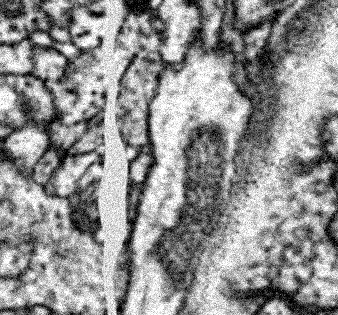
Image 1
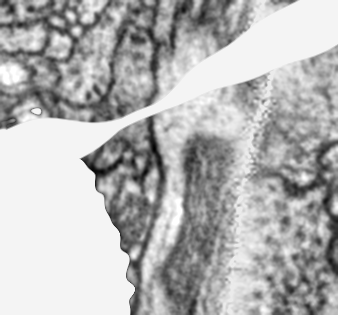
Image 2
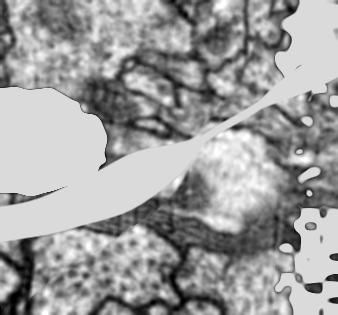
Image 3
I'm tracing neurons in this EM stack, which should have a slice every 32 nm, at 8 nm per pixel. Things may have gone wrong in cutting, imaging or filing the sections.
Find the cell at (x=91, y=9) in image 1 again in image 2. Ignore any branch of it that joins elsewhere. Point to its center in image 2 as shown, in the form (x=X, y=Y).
(x=94, y=0)

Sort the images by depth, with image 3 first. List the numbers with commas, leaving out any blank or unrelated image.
3, 1, 2

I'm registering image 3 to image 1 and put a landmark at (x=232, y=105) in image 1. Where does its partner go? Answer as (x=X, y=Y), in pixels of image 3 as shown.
(x=239, y=220)

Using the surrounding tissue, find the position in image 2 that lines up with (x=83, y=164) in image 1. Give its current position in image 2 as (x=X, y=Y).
(x=116, y=181)

